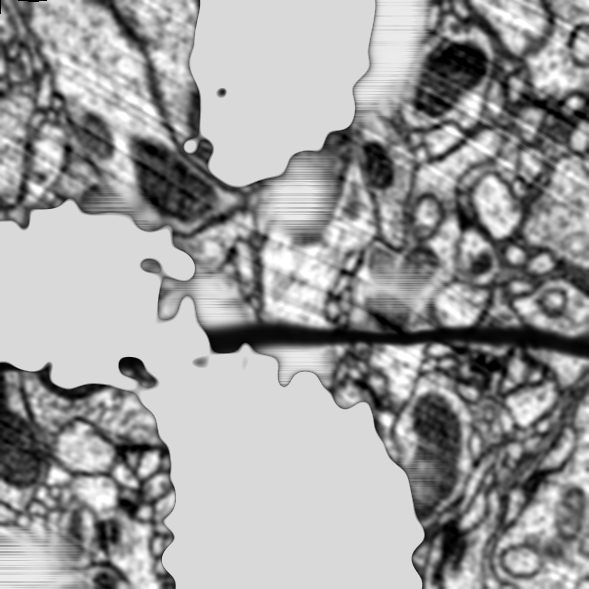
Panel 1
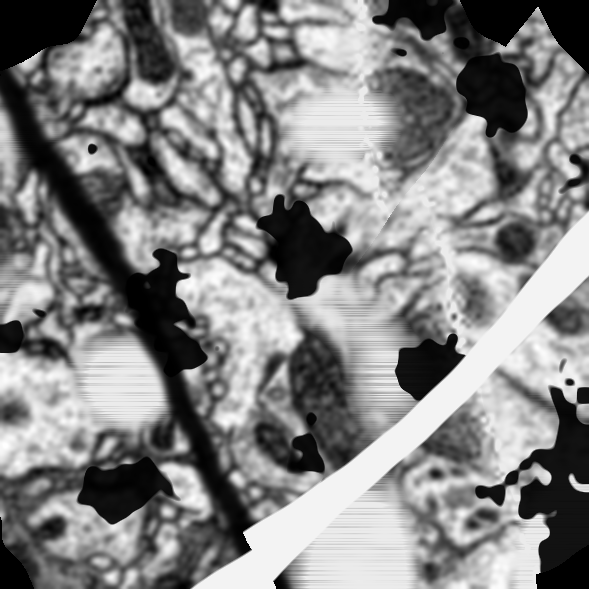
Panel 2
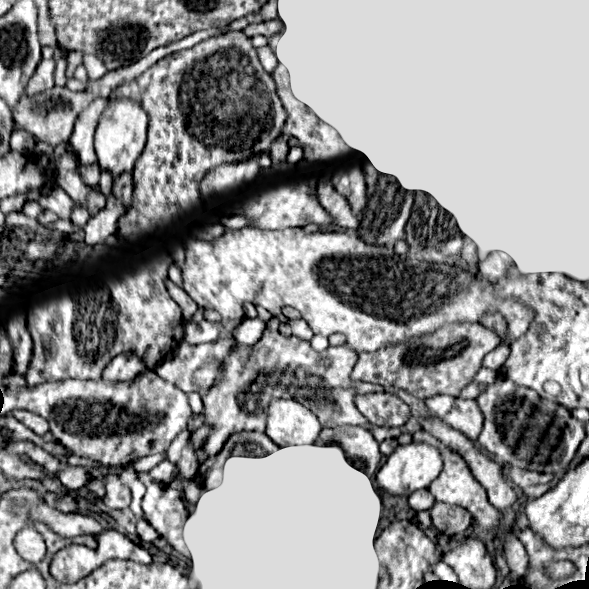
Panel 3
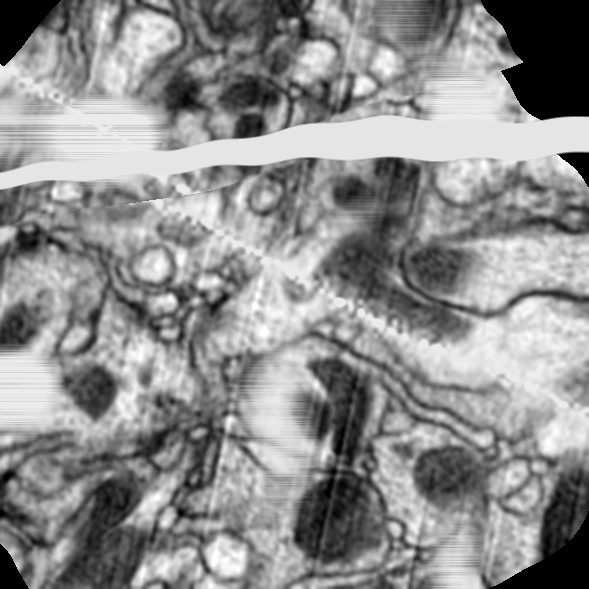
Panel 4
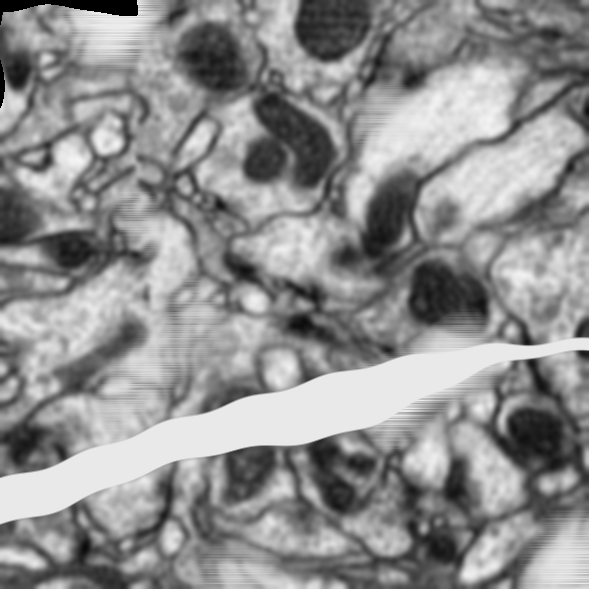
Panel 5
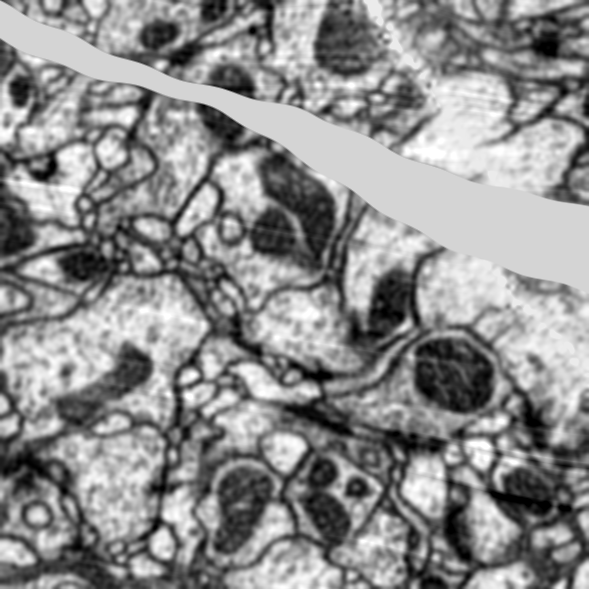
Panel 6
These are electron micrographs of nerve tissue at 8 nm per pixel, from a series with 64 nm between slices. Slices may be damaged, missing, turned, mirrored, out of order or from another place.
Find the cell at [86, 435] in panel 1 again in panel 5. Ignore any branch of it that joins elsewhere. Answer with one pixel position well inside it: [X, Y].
[108, 137]

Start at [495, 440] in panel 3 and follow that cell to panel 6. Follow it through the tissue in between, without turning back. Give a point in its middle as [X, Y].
[516, 476]

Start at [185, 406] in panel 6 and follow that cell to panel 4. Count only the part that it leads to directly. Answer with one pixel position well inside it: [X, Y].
[164, 304]

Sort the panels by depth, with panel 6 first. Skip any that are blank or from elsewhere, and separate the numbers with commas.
6, 5, 4, 3, 2, 1

